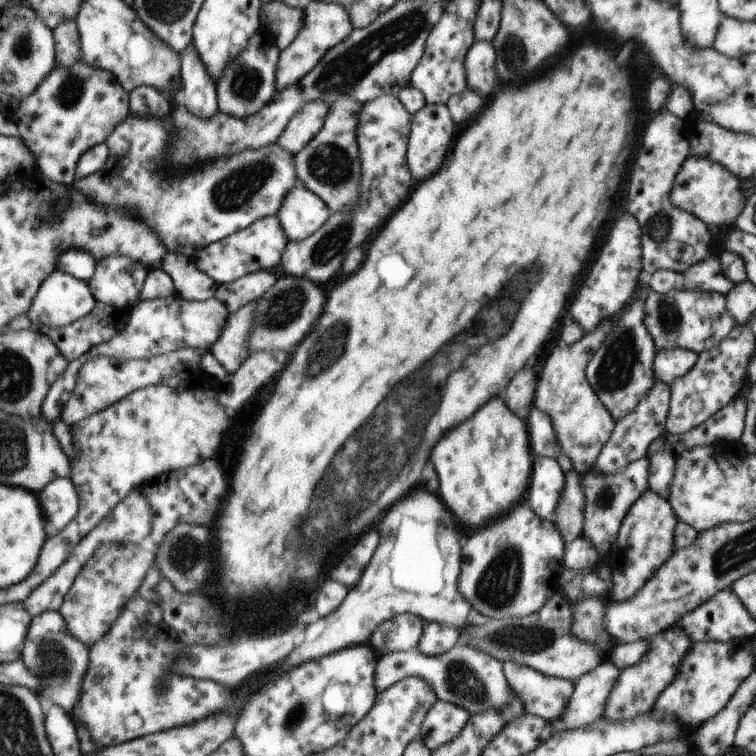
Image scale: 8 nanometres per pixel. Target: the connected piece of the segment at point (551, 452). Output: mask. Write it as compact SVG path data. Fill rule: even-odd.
M534 407L530 410L528 432L534 456L550 456L557 459L562 454L562 448L552 426L552 418L544 410Z

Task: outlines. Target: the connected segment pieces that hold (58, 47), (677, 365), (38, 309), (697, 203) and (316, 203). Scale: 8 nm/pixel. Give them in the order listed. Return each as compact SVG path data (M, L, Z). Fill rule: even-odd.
M66 20L64 24L60 24L53 32L55 37L55 56L58 58L58 64L64 65L64 68L70 68L72 64L80 62L82 52L77 24L72 20Z
M685 348L655 351L654 370L655 380L671 385L674 380L684 376L698 360L698 353Z
M56 270L39 288L27 316L32 322L32 330L62 328L74 323L75 320L83 319L94 310L97 304L96 296L87 281L80 280L71 273Z
M689 155L680 167L680 172L676 174L670 192L670 202L676 208L692 213L692 216L703 220L713 229L733 228L733 222L742 212L746 201L740 179L716 160L710 160L708 156Z
M303 184L292 188L280 206L276 218L290 242L300 242L312 236L330 218L327 204Z

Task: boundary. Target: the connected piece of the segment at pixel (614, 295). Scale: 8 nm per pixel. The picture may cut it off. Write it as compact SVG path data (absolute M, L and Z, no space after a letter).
M629 211L614 224L602 252L598 254L588 278L578 290L570 306L570 314L576 324L580 324L585 334L594 332L602 320L612 318L632 297L642 273L642 228L637 218Z

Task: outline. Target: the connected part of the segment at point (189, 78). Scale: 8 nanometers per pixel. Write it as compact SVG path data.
M190 45L181 57L181 104L188 112L196 112L196 116L212 118L219 112L215 81L206 72L203 60L200 60L196 48Z

